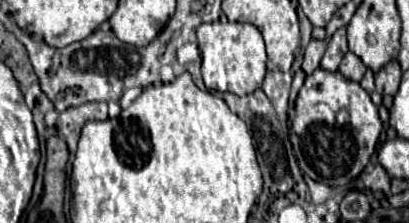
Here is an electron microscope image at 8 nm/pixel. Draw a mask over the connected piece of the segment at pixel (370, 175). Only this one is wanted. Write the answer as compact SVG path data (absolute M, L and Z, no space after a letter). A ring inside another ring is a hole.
M375 164L369 172L363 172L361 178L363 178L367 190L385 192L385 194L391 192L391 178L389 178L387 170L383 166L379 166L379 164Z

